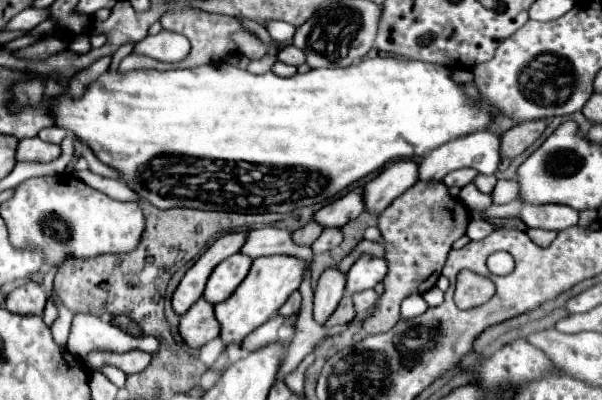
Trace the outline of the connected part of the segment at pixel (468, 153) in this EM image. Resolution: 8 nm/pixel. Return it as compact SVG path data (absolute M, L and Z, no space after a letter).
M481 131L481 133L469 133L465 137L457 137L437 149L433 149L427 157L423 157L423 161L419 163L419 179L421 181L441 181L449 171L453 169L461 169L461 167L473 167L479 173L485 175L493 175L497 173L499 161L501 161L501 153L499 153L499 135L493 135L491 131Z

